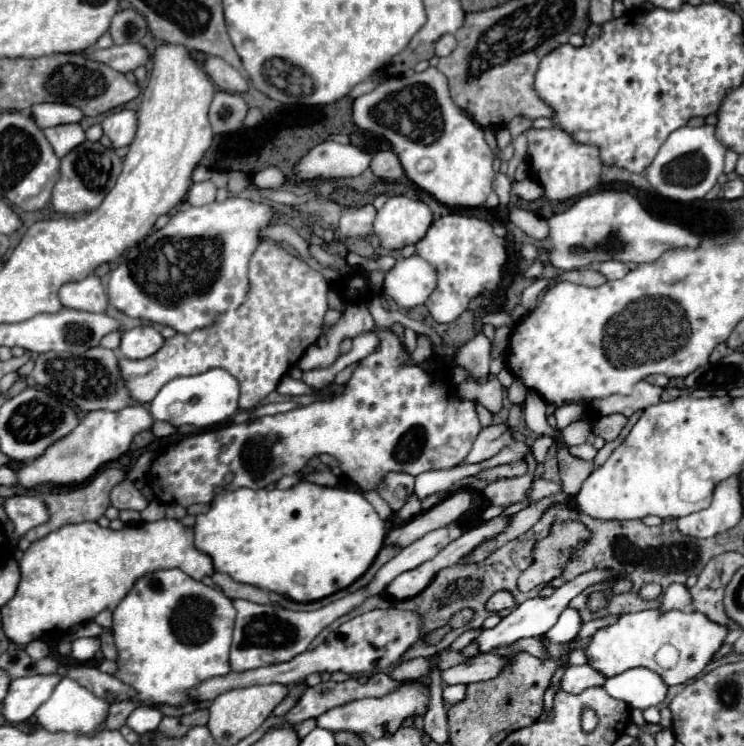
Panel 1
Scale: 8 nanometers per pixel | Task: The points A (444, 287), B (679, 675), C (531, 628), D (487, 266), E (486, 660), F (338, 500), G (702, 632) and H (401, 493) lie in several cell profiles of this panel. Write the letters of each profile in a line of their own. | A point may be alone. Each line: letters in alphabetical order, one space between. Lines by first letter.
A D
B G
C
E
F
H

